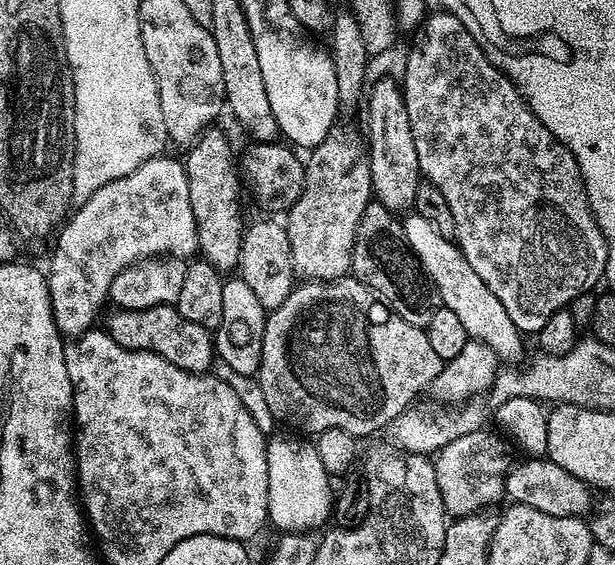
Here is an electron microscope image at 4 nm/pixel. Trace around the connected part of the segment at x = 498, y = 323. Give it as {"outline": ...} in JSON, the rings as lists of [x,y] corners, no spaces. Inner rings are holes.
{"outline":[[[409,214],[403,220],[405,237],[409,248],[417,255],[421,268],[429,275],[429,281],[436,288],[440,303],[454,312],[463,321],[463,330],[467,330],[470,340],[481,340],[497,355],[498,361],[513,362],[521,352],[522,333],[518,332],[511,314],[507,314],[503,302],[487,290],[487,282],[471,270],[471,262],[461,253],[453,240],[443,238],[427,218]]]}

